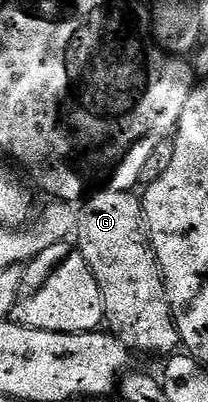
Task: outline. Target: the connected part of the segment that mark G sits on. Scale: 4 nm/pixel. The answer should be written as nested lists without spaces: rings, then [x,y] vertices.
[[[104,190],[95,192],[93,196],[90,194],[80,204],[75,236],[76,250],[81,252],[83,261],[87,261],[95,281],[101,287],[105,306],[104,326],[108,334],[114,335],[130,353],[137,354],[138,351],[141,355],[168,357],[179,347],[177,322],[173,320],[173,309],[165,292],[165,282],[161,276],[161,266],[157,263],[157,254],[153,251],[149,232],[145,229],[144,202],[131,191]]]

